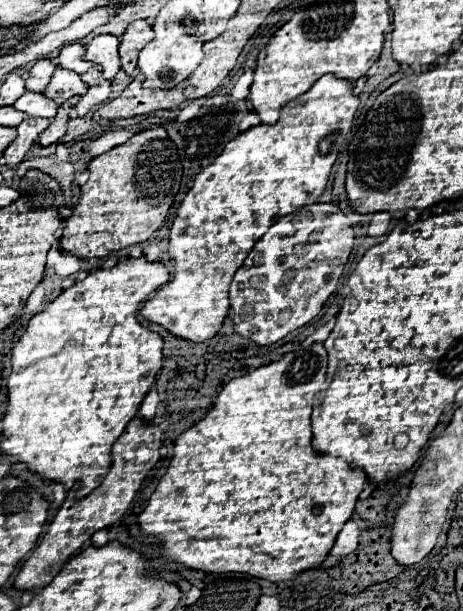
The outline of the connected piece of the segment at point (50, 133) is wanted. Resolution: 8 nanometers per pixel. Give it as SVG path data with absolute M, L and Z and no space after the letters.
M53 119L53 121L51 121L51 125L41 133L39 143L41 143L41 145L57 143L57 141L65 135L65 131L67 131L67 123L65 123L65 121L61 121L61 119Z

